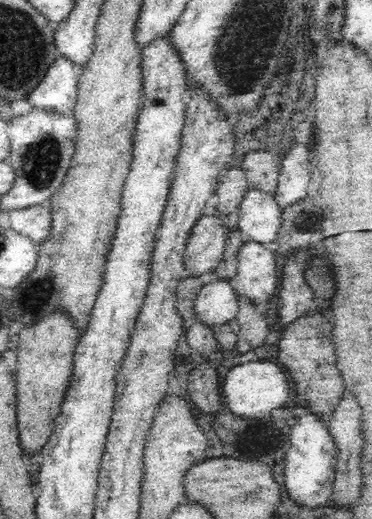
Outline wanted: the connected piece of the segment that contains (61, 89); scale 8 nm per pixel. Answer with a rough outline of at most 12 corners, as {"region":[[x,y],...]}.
{"region":[[59,54],[31,108],[64,113],[75,107],[84,62]]}

